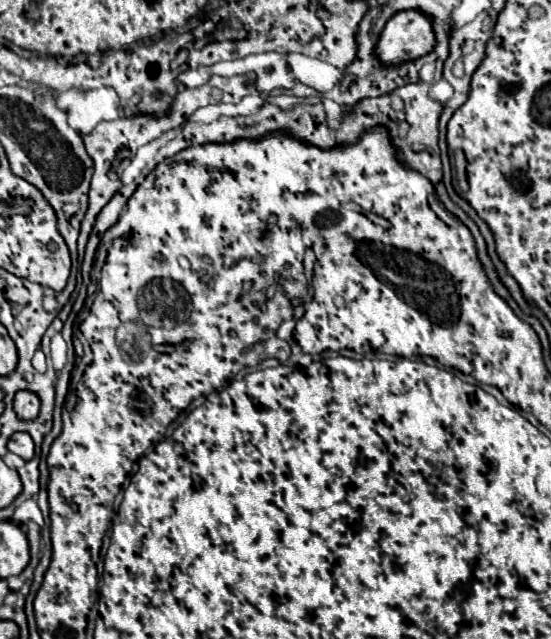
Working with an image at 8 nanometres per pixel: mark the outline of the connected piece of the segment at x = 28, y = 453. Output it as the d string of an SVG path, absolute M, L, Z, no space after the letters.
M16 433L8 441L8 451L16 453L24 461L30 461L34 457L34 443L32 443L32 439L30 439L28 433Z

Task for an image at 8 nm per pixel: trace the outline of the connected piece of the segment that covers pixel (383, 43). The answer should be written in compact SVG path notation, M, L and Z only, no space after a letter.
M400 11L380 31L374 53L382 65L394 67L426 55L434 45L430 17L420 11Z

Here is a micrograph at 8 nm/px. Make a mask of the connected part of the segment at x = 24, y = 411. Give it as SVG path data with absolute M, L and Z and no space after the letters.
M18 391L14 397L14 411L18 415L18 419L22 421L32 421L36 419L40 409L40 401L36 395L32 395L30 391Z

